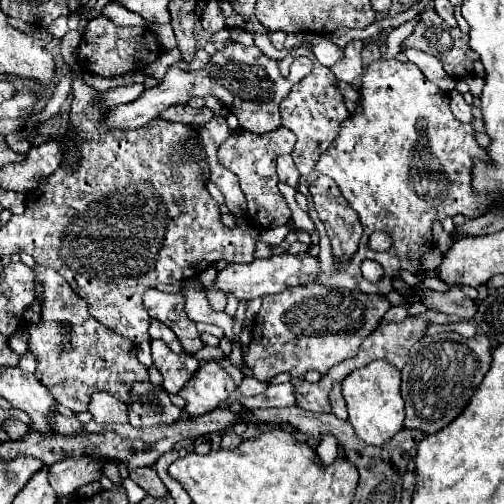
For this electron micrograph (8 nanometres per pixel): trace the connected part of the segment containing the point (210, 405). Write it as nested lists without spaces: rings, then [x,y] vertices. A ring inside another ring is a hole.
[[[207,361],[199,367],[193,379],[179,391],[185,399],[185,411],[189,417],[197,417],[213,411],[219,403],[227,401],[235,383],[227,371],[215,361]]]

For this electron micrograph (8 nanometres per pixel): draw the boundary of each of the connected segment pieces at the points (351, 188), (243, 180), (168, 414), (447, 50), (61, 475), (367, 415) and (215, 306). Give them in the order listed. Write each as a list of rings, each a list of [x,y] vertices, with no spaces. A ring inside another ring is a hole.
[[[379,59],[373,61],[361,77],[361,109],[341,123],[337,139],[323,153],[313,169],[313,177],[331,177],[349,205],[357,211],[363,225],[363,237],[357,257],[333,277],[333,255],[325,229],[313,203],[309,215],[321,237],[319,275],[315,281],[329,289],[351,289],[361,293],[387,295],[393,291],[393,281],[407,271],[411,257],[419,259],[431,245],[433,221],[465,215],[469,219],[483,215],[493,203],[491,195],[479,193],[473,187],[475,161],[491,161],[485,149],[477,143],[471,123],[461,123],[449,109],[449,93],[431,83],[421,69],[411,61]],[[373,231],[391,235],[393,245],[385,253],[375,253],[367,247]],[[375,259],[383,265],[385,275],[379,285],[371,285],[361,275],[361,263]]]
[[[279,127],[263,135],[249,133],[249,131],[243,131],[243,133],[235,131],[229,135],[227,143],[219,147],[221,165],[231,169],[239,177],[241,191],[245,193],[245,199],[247,199],[247,215],[251,215],[251,223],[261,229],[273,229],[273,227],[285,225],[291,219],[291,209],[277,187],[279,179],[277,179],[275,165],[277,165],[277,157],[289,155],[293,147],[295,147],[295,135],[285,127]]]
[[[153,383],[133,385],[133,401],[129,403],[129,423],[133,427],[167,425],[179,419],[181,409],[169,401],[167,391]]]
[[[433,7],[421,11],[421,19],[419,19],[415,31],[401,43],[401,47],[403,49],[413,47],[413,49],[419,49],[423,53],[437,57],[443,63],[447,75],[453,77],[453,79],[465,79],[467,75],[471,75],[473,63],[477,61],[477,53],[473,53],[473,49],[469,49],[469,35],[461,33],[459,29],[449,29],[445,25],[445,21],[441,21],[441,17],[437,17]]]
[[[79,457],[65,459],[49,465],[49,483],[55,489],[57,497],[65,497],[79,487],[101,477],[101,463],[97,457]]]
[[[381,359],[353,371],[349,377],[345,377],[341,387],[343,387],[343,397],[347,401],[349,423],[353,425],[357,437],[363,439],[367,445],[381,447],[387,441],[391,441],[397,431],[403,429],[405,407],[403,407],[403,397],[399,391],[399,383],[401,383],[399,371]]]
[[[207,289],[207,299],[209,299],[209,305],[213,311],[223,311],[225,309],[225,295],[223,293],[217,293],[215,289]]]

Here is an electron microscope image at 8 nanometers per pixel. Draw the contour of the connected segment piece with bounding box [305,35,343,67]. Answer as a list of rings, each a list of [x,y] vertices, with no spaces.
[[[307,35],[305,41],[313,43],[313,53],[315,53],[317,61],[321,65],[325,65],[325,67],[333,67],[335,63],[339,63],[343,59],[341,49],[335,43],[331,43],[331,41],[327,41],[327,39],[319,37],[319,35]]]

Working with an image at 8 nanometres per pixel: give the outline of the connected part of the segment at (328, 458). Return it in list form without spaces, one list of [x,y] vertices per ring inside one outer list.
[[[323,437],[315,451],[317,451],[317,457],[323,465],[331,465],[337,459],[337,453],[339,453],[337,439],[335,437]]]

